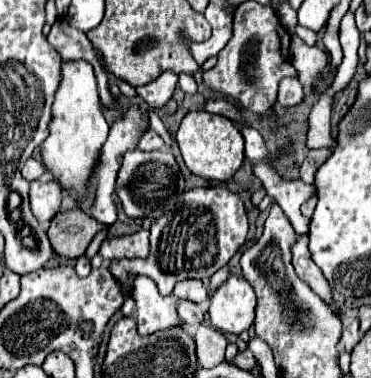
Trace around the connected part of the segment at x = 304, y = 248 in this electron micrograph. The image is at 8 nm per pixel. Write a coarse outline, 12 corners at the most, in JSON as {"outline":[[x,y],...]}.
{"outline":[[309,237],[293,245],[293,267],[311,289],[341,315],[331,285],[309,253]]}

